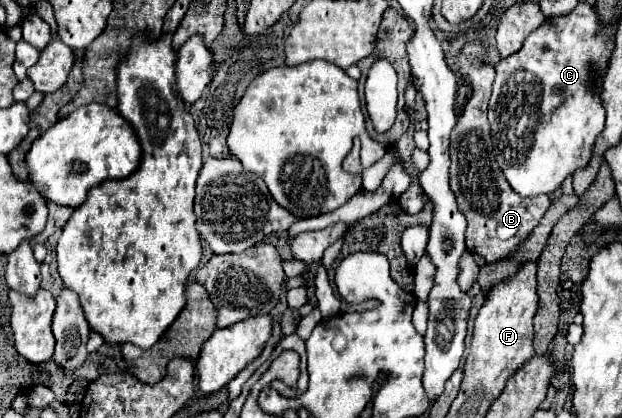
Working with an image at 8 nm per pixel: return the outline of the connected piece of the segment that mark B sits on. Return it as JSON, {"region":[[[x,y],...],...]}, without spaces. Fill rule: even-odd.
{"region":[[[469,42],[459,56],[459,68],[463,80],[473,86],[473,94],[467,100],[455,132],[451,134],[451,190],[457,196],[459,210],[467,216],[467,250],[479,254],[487,264],[509,258],[517,246],[529,236],[529,232],[539,224],[547,212],[551,200],[547,196],[539,198],[519,198],[507,186],[503,172],[499,170],[495,156],[491,152],[491,136],[487,122],[487,102],[491,96],[491,84],[495,78],[495,68],[481,62],[483,42]]]}

